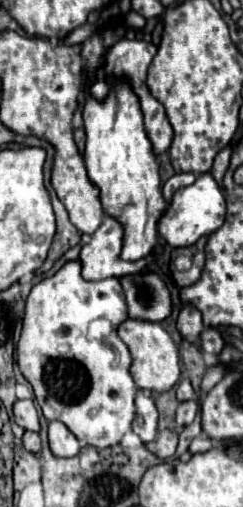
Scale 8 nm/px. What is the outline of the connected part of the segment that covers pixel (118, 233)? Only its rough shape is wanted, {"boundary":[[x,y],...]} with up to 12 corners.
{"boundary":[[106,217],[82,247],[82,277],[90,281],[142,271],[120,257],[124,225]]}

